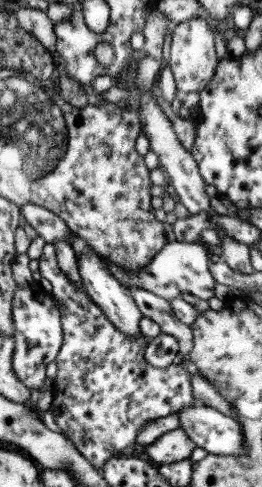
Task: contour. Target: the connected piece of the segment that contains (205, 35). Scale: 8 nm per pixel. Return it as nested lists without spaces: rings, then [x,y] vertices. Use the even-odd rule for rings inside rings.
[[[192,18],[175,24],[171,30],[168,63],[165,65],[172,72],[176,91],[181,96],[188,92],[200,91],[210,82],[217,66],[214,54],[212,30],[203,18]]]

